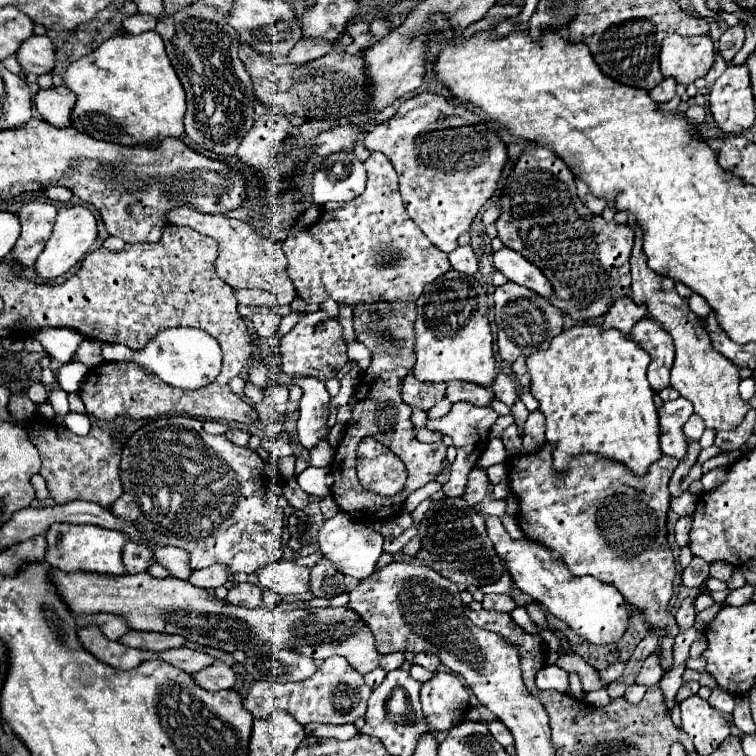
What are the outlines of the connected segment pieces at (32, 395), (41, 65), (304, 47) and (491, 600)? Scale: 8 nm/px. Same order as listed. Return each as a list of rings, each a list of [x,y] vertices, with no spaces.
[[[33,383],[27,390],[27,395],[30,400],[38,406],[48,400],[47,388],[42,383]]]
[[[32,35],[32,39],[26,39],[20,45],[20,51],[16,53],[18,63],[24,71],[34,75],[46,75],[52,73],[56,65],[56,53],[50,37],[38,37]]]
[[[302,39],[288,55],[288,61],[294,65],[302,65],[308,61],[314,61],[326,53],[330,53],[334,47],[334,41],[328,39]]]
[[[484,595],[482,605],[488,611],[502,611],[502,613],[512,613],[516,609],[516,603],[510,595]]]

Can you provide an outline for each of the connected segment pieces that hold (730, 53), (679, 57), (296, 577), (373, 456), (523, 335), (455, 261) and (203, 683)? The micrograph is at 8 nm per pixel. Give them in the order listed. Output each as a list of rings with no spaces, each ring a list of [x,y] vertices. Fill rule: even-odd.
[[[730,27],[726,33],[722,33],[720,41],[718,41],[718,51],[724,57],[726,63],[732,63],[734,55],[742,49],[744,43],[744,27]]]
[[[668,35],[660,47],[662,77],[674,77],[680,85],[690,85],[706,77],[714,63],[714,43],[708,35],[682,37]]]
[[[276,561],[266,565],[258,579],[264,589],[276,591],[280,597],[290,593],[306,593],[308,591],[310,569],[300,567],[294,561]]]
[[[364,439],[358,447],[358,479],[374,493],[394,495],[404,487],[404,463],[374,439]]]
[[[506,283],[494,293],[494,315],[496,315],[496,335],[498,335],[498,351],[500,357],[508,363],[514,363],[520,355],[532,355],[536,351],[548,349],[550,341],[562,333],[562,311],[552,307],[548,299],[532,293],[526,287],[516,283]]]
[[[470,245],[456,247],[454,251],[448,253],[448,259],[452,263],[452,269],[456,269],[460,273],[474,275],[476,269],[478,269],[478,261],[476,261],[476,255],[474,255],[474,251],[472,251]]]
[[[214,661],[210,667],[194,673],[192,679],[206,691],[222,691],[230,689],[236,683],[236,673],[222,661]]]

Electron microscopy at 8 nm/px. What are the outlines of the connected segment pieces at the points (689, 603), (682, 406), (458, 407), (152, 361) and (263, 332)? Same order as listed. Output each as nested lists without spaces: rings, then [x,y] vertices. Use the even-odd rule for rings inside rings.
[[[696,593],[696,595],[692,595],[692,597],[688,597],[688,599],[684,599],[682,601],[682,605],[680,605],[680,609],[676,611],[676,623],[678,623],[678,627],[680,629],[688,629],[688,627],[692,627],[694,625],[694,617],[696,617],[696,611],[694,611],[694,601],[696,601],[696,597],[698,597],[700,593]]]
[[[678,397],[676,401],[666,401],[660,409],[660,427],[662,427],[662,453],[682,459],[686,455],[686,439],[682,433],[684,423],[692,415],[692,403]]]
[[[454,403],[450,413],[444,415],[442,419],[428,419],[426,427],[432,431],[438,431],[442,435],[448,435],[458,451],[456,455],[456,463],[450,469],[450,481],[442,487],[442,491],[446,493],[446,497],[462,497],[468,485],[468,475],[470,471],[476,467],[476,461],[480,459],[480,455],[484,453],[486,445],[488,445],[488,435],[490,435],[490,427],[492,423],[498,419],[498,413],[492,407],[476,407],[472,403]]]
[[[174,327],[174,329],[164,329],[160,335],[152,337],[148,341],[148,347],[144,351],[132,351],[126,345],[106,345],[102,347],[102,359],[104,361],[132,361],[138,363],[140,367],[152,371],[158,375],[164,383],[180,389],[200,389],[212,383],[222,365],[222,351],[216,339],[208,335],[206,331],[200,329],[190,329],[190,327]]]
[[[264,311],[264,313],[256,313],[252,317],[252,325],[254,325],[254,331],[260,339],[268,339],[272,337],[276,331],[278,331],[278,325],[280,325],[280,317],[276,313],[270,313],[270,311]]]

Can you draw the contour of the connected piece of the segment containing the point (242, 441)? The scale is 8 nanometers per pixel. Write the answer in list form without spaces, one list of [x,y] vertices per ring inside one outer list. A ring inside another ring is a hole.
[[[228,429],[224,435],[226,435],[228,441],[232,441],[232,443],[236,443],[240,447],[246,447],[248,445],[248,439],[250,439],[250,433],[246,433],[242,429]]]

